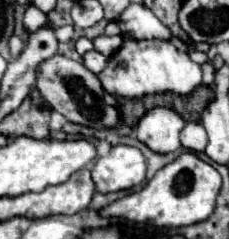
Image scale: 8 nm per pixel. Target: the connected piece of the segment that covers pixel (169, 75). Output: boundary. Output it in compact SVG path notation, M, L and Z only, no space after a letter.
M124 41L122 47L108 59L108 67L98 75L102 87L122 99L142 99L154 93L176 93L188 97L202 83L202 67L194 63L188 53L176 49L170 41Z

